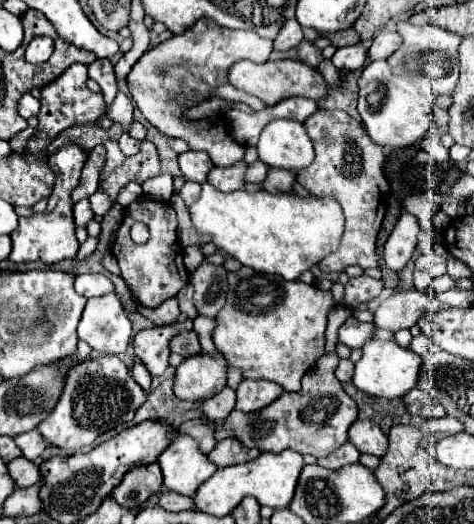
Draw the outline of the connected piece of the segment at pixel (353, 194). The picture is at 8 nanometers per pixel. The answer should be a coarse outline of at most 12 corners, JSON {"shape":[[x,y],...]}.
{"shape":[[317,110],[305,130],[315,160],[297,172],[339,200],[341,246],[327,274],[377,268],[389,196],[385,154],[363,124]]}

